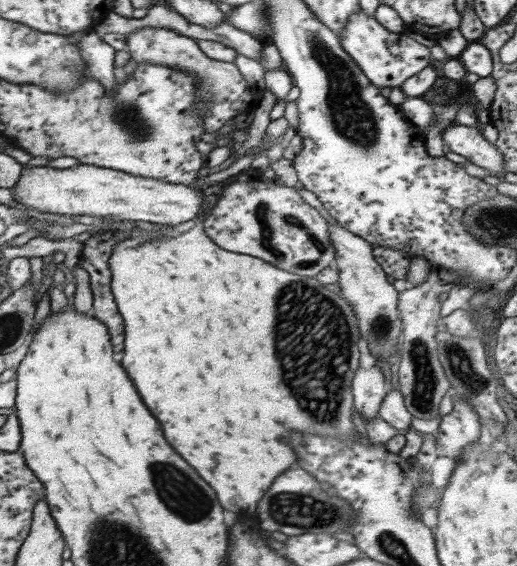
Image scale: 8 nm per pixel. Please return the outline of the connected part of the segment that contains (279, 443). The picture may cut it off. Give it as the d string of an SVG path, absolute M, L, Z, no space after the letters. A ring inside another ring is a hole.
M196 217L196 218L195 218L195 220L194 220L194 221L188 221L188 222L183 222L183 223L182 223L182 224L178 224L178 225L176 225L176 226L171 226L171 227L170 227L170 229L164 229L164 230L156 230L156 231L155 231L155 230L148 230L148 231L146 231L146 232L145 232L145 231L142 231L142 230L140 230L140 229L138 229L138 231L131 231L131 230L130 230L130 231L129 231L129 238L125 238L125 240L123 240L123 241L122 241L122 242L119 242L119 243L118 243L118 244L117 244L117 248L116 248L116 249L114 249L114 252L113 252L113 255L112 255L112 256L111 256L111 269L112 269L112 290L113 290L113 293L114 293L114 294L115 294L115 299L116 299L116 302L117 302L117 303L119 303L119 304L120 304L120 306L119 306L119 308L120 308L120 310L119 310L119 311L120 311L120 312L122 312L122 314L124 314L124 320L126 320L126 350L124 350L124 352L126 352L126 356L124 356L124 366L128 366L128 372L130 372L130 374L132 374L132 380L134 380L134 382L136 382L136 388L142 388L142 390L140 390L140 396L142 396L142 398L144 398L144 402L148 402L148 408L150 408L150 410L152 410L152 414L156 414L156 418L160 418L160 422L162 422L162 426L164 426L164 432L166 432L166 434L168 434L168 442L172 442L172 446L176 446L176 450L180 450L180 454L184 454L184 458L188 458L188 462L190 462L190 464L192 464L192 466L196 466L196 470L198 470L198 474L200 474L200 476L202 476L202 478L204 478L204 480L208 480L208 482L210 482L210 484L212 484L212 486L214 486L214 490L216 490L216 492L218 492L218 494L220 494L220 502L224 502L224 508L226 508L226 510L230 510L230 512L236 512L236 514L242 514L242 512L252 512L252 504L254 504L254 512L256 512L256 508L258 508L258 502L260 502L260 500L262 500L262 498L264 498L264 494L266 494L266 492L268 492L268 490L270 490L270 488L272 488L272 484L274 484L274 480L276 480L276 478L278 478L278 476L280 476L280 474L282 474L282 472L286 472L286 470L290 470L290 468L292 468L292 466L294 466L294 464L296 464L296 450L294 450L294 446L292 446L292 444L290 444L290 442L288 442L288 438L290 438L290 434L292 434L292 430L302 430L302 432L312 432L312 434L320 434L320 436L326 436L326 438L328 438L328 436L330 436L330 438L340 438L340 440L344 440L344 439L345 439L345 438L352 438L352 437L353 437L353 436L355 436L355 434L356 434L356 424L354 424L354 422L352 422L352 412L354 412L354 392L352 392L352 382L354 382L354 376L356 376L356 366L358 366L358 348L356 348L356 335L357 335L357 332L356 332L356 313L355 313L355 309L354 309L354 307L353 307L353 306L352 306L352 304L351 304L351 303L349 303L349 302L348 302L348 301L347 301L347 299L345 299L345 298L344 298L344 297L343 297L343 295L342 295L342 294L340 294L340 293L339 293L339 294L338 294L338 293L337 293L337 294L336 294L336 292L332 292L332 290L328 290L328 288L326 288L326 286L325 286L325 285L324 285L324 284L323 284L323 283L320 283L320 280L318 280L318 279L317 279L317 278L316 278L316 277L306 277L306 276L303 276L303 275L298 275L298 274L294 274L294 273L292 273L292 274L290 274L290 272L286 272L286 270L280 270L280 268L276 268L276 266L272 266L272 264L270 264L270 262L264 262L264 259L263 259L263 258L256 258L256 257L254 257L254 258L252 258L252 255L250 255L250 254L242 254L242 253L240 253L240 254L236 254L236 252L232 252L232 251L230 251L230 250L224 250L224 247L222 247L222 246L220 246L220 245L219 245L219 244L216 244L216 243L215 243L215 242L214 242L214 241L213 241L213 240L212 240L212 239L211 239L211 237L210 237L210 235L208 235L208 234L207 234L207 231L206 231L206 230L205 230L205 219L204 219L204 218L202 218L202 217ZM332 372L334 372L334 392L332 392L332 390L326 390L326 386L330 386L330 384L332 384L332 380L330 380L330 378L332 378Z

